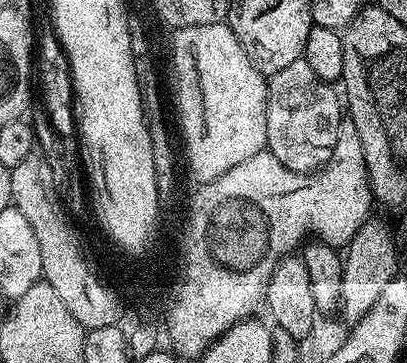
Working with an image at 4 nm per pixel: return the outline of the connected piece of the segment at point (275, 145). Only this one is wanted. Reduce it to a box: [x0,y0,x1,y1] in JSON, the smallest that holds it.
[267,59,342,173]

